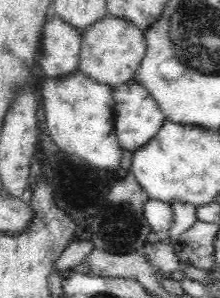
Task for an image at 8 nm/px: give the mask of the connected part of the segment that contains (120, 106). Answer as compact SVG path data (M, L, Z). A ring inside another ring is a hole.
M132 81L123 85L115 86L113 89L112 105L112 131L117 135L122 151L131 151L144 147L160 129L165 115L158 107L156 100L138 82Z

